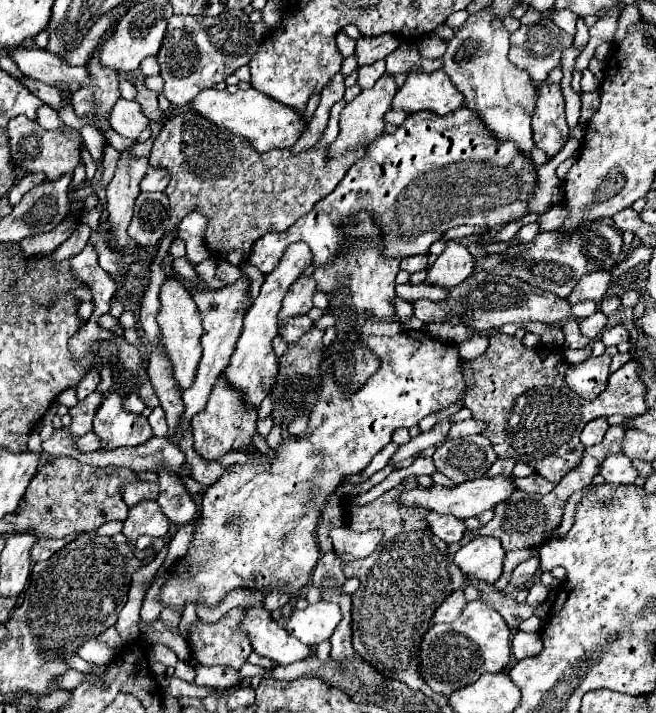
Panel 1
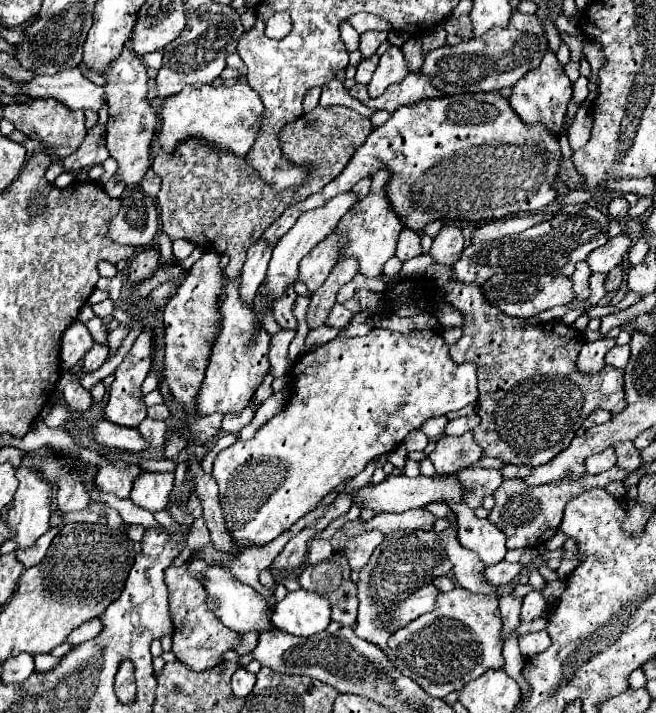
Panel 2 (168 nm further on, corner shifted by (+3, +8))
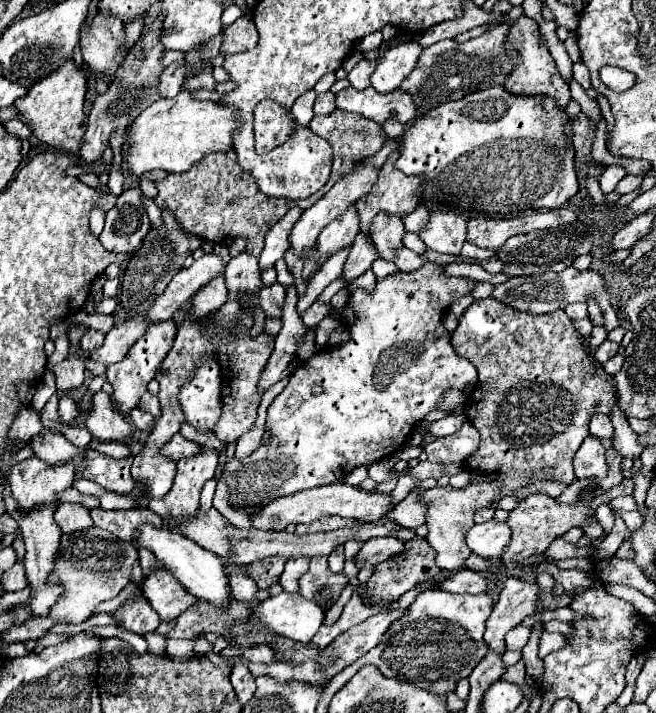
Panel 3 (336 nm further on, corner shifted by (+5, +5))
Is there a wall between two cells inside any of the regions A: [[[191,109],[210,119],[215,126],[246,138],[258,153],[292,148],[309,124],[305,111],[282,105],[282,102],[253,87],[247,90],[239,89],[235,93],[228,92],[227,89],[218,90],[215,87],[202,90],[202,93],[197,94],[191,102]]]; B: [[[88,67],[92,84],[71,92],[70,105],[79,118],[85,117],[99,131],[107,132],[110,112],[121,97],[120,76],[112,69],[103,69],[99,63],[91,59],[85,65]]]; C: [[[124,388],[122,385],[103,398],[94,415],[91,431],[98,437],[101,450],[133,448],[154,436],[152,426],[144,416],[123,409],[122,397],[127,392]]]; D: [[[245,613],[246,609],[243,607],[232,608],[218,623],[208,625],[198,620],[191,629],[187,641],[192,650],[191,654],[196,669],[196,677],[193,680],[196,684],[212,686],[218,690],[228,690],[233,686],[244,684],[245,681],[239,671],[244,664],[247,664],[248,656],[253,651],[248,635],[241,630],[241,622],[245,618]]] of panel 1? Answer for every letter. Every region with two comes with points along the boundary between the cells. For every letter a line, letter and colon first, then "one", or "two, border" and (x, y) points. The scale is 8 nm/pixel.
A: one
B: one
C: one
D: two, border (194, 663), (199, 662), (207, 666), (216, 664), (226, 665), (238, 671)

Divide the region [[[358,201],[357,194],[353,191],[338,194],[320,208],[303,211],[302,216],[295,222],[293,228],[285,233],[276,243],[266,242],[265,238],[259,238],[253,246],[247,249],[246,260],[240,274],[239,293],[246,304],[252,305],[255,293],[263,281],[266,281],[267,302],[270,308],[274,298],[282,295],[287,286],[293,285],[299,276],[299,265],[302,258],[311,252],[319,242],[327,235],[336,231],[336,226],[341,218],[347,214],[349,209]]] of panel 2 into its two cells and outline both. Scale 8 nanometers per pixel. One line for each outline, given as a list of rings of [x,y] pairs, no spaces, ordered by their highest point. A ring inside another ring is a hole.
[[[342,192],[342,194],[338,194],[338,196],[326,202],[320,208],[303,211],[302,216],[295,222],[293,228],[276,242],[274,250],[272,250],[272,258],[269,261],[266,275],[266,298],[270,308],[272,307],[273,299],[282,295],[287,286],[293,285],[295,280],[298,279],[299,265],[302,258],[311,252],[311,249],[315,248],[327,235],[336,231],[337,223],[341,221],[341,218],[347,214],[357,201],[357,194],[355,192]]]
[[[259,238],[253,246],[247,249],[246,260],[240,274],[239,293],[246,304],[252,305],[255,293],[263,281],[266,281],[269,261],[276,243],[266,242]]]

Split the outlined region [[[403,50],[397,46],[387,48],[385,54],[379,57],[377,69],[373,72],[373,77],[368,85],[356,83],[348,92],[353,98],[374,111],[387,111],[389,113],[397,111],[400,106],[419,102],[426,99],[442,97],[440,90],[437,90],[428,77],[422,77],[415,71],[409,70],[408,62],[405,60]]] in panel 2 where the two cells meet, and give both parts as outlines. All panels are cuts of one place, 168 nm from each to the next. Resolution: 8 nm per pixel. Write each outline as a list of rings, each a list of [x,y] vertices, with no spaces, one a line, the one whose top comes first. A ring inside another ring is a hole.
[[[397,46],[387,48],[385,54],[379,57],[377,69],[373,72],[367,89],[372,98],[384,94],[385,89],[392,84],[399,84],[410,74],[409,66],[403,50]]]
[[[415,71],[405,76],[399,84],[392,84],[385,89],[384,94],[372,98],[368,92],[367,85],[356,83],[348,92],[353,98],[374,111],[397,111],[400,106],[419,102],[426,99],[442,97],[440,90],[437,90],[428,77],[422,77]]]

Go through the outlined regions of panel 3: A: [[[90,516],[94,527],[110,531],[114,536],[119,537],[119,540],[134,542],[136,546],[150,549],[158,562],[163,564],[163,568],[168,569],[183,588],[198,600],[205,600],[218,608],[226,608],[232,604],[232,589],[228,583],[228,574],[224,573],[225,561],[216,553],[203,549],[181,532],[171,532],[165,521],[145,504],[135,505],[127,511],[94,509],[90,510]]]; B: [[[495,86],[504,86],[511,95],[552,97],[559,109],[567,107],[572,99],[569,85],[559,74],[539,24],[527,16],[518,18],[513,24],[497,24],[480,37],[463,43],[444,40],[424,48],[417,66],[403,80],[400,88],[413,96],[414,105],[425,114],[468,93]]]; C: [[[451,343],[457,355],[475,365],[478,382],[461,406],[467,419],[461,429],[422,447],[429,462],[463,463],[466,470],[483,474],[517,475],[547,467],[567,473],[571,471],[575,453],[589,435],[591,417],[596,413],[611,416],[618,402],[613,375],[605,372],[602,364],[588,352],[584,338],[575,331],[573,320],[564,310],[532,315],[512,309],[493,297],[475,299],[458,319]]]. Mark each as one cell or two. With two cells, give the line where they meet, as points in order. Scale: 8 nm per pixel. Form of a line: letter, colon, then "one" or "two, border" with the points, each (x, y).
A: two, border (165, 524), (159, 528), (145, 523), (137, 531), (137, 538), (133, 541)
B: two, border (512, 24), (505, 43), (519, 53), (519, 60), (504, 81), (504, 85)
C: two, border (467, 420), (477, 430), (479, 443), (477, 448), (463, 463)

